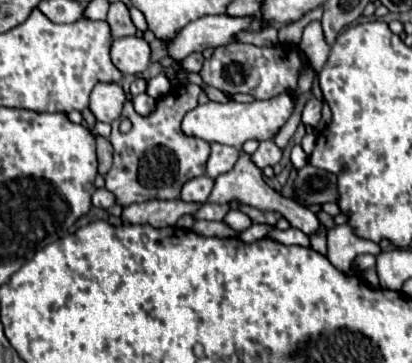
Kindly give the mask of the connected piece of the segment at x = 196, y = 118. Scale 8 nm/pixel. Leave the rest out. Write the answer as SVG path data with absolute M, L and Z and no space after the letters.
M283 92L277 94L275 98L269 100L253 100L251 104L239 104L239 102L227 102L227 104L217 104L217 102L207 102L199 104L195 110L187 112L187 116L181 122L181 128L189 136L203 138L207 142L219 142L219 144L229 144L241 150L241 144L247 140L273 140L277 132L285 126L289 116L293 114L297 106L297 96L293 92Z

